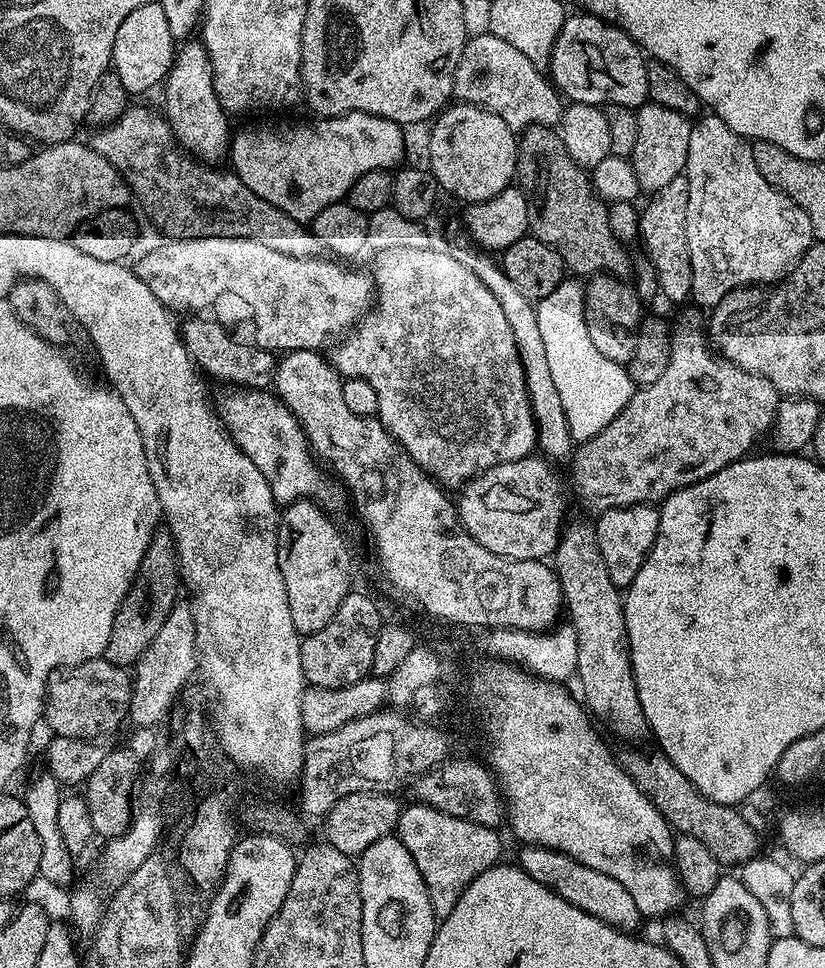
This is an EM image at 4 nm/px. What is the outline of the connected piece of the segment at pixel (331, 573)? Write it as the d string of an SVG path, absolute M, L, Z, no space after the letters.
M296 500L283 509L280 521L278 558L290 598L290 616L301 637L322 630L354 588L352 552L339 526L320 508L315 500Z

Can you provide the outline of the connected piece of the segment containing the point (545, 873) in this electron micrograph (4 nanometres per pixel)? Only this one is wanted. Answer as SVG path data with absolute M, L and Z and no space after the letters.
M530 844L521 849L518 866L535 883L546 885L548 891L555 892L559 899L568 900L573 908L579 908L585 916L597 917L599 923L609 924L629 934L637 931L636 927L642 923L640 910L630 896L630 890L626 890L622 882L614 882L610 874L602 874L602 870L590 870L590 866L582 866L582 862L553 848Z

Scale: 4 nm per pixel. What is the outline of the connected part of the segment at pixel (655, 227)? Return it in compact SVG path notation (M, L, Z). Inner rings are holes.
M681 174L658 191L651 193L649 202L640 212L639 239L644 240L643 255L654 266L659 295L680 304L692 295L690 250L686 250L686 202L690 202L688 177Z

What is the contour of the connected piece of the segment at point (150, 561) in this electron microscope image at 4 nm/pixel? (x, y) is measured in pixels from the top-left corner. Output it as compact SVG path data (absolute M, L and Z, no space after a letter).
M157 527L152 534L152 541L144 555L142 566L138 570L138 574L122 602L122 606L118 608L118 614L114 616L110 642L106 646L103 659L109 660L112 664L117 664L122 669L135 665L136 661L142 658L145 650L152 645L154 638L158 638L158 630L162 630L162 622L166 622L166 618L172 612L173 606L178 603L179 596L176 595L179 594L180 588L182 589L182 573L180 570L180 558L176 553L176 539L168 531L167 527Z

